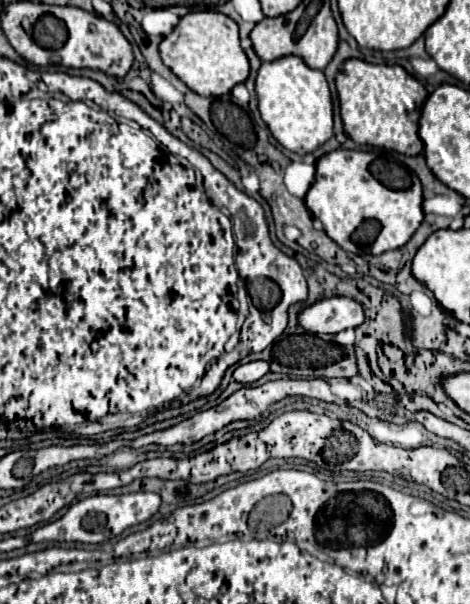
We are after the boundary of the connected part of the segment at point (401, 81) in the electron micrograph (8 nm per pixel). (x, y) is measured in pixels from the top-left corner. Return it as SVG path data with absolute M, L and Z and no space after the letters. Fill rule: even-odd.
M350 58L350 60L346 60L344 62L344 68L336 74L336 90L338 90L338 102L340 102L340 116L342 116L342 122L344 122L344 130L346 130L346 134L356 142L356 144L366 144L366 146L376 146L376 148L386 148L386 150L394 150L394 152L400 152L400 154L406 154L406 156L416 156L416 154L420 154L422 152L422 140L420 140L420 136L418 136L418 118L420 118L420 108L422 108L422 104L424 104L424 100L426 100L426 96L428 96L428 92L426 92L426 88L416 80L416 78L410 78L408 76L408 72L402 68L402 66L388 66L388 64L368 64L368 62L364 62L364 60L354 60L354 58ZM392 96L414 96L412 100L408 100L408 106L410 104L416 104L416 106L420 106L420 108L396 108L394 104L392 104Z

